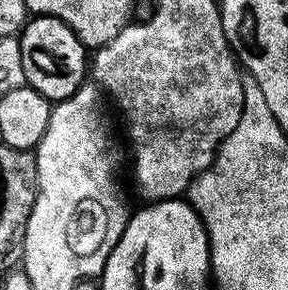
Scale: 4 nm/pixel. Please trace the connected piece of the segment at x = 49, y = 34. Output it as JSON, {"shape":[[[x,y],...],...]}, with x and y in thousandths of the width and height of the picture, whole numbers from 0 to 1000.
{"shape":[[[115,55],[69,103],[63,138],[76,176],[83,276],[163,348],[222,348],[295,290],[313,238],[313,183],[264,110],[222,72],[194,59]]]}

